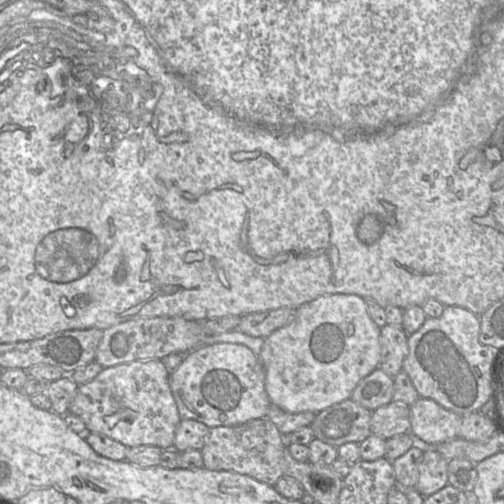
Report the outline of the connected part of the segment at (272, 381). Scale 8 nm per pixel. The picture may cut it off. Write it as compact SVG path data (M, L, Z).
M330 294L319 296L311 302L305 303L296 310L295 316L285 326L277 329L265 338L261 348L259 358L265 371L265 389L270 402L289 413L307 411L319 413L334 404L349 399L358 383L379 367L381 360L380 330L381 328L373 321L367 311L366 300L361 296L354 294Z

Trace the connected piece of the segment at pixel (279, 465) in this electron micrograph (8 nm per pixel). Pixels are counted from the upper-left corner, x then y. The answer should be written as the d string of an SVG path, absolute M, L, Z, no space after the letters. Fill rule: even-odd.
M263 417L240 425L210 428L208 438L200 451L203 467L206 469L233 471L274 486L285 474L286 448L286 439L276 425Z

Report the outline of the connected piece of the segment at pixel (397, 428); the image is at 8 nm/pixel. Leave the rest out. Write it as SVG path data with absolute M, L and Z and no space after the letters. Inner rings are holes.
M391 401L377 408L372 412L370 428L372 434L385 440L410 432L410 406Z

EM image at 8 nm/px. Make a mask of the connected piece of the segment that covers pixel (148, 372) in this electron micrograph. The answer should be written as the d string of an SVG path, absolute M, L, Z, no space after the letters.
M161 359L137 360L103 368L95 378L78 386L68 412L82 419L86 433L104 434L128 448L145 445L173 449L175 432L182 419L170 388L170 373Z

